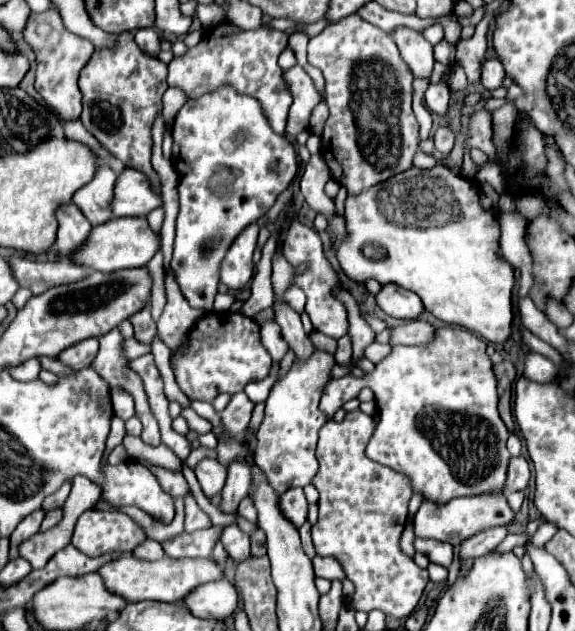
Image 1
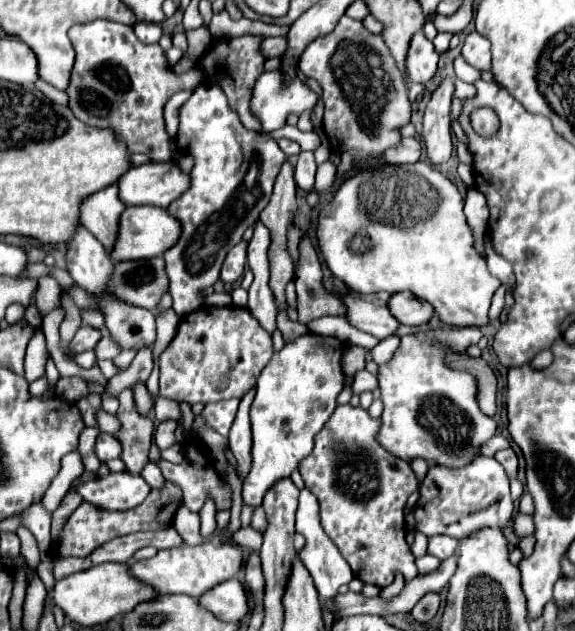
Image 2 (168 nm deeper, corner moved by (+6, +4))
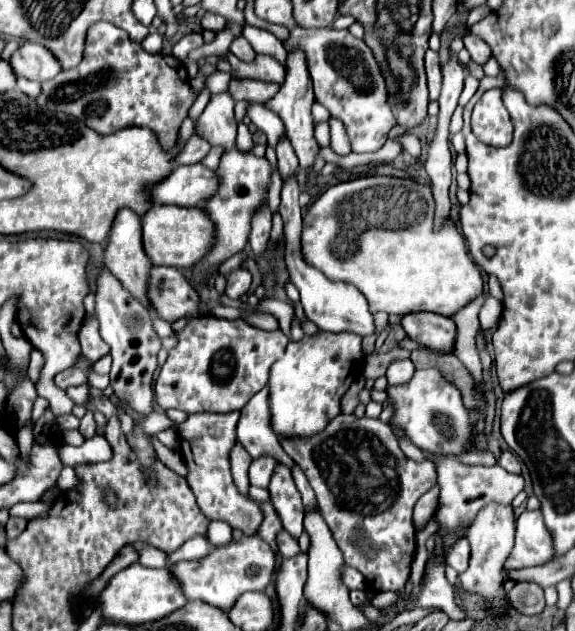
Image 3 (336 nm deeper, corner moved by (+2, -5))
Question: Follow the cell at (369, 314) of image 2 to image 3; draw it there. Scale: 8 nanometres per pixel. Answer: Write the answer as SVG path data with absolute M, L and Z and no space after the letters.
M296 178L286 180L282 188L282 204L280 204L280 216L284 220L284 256L286 256L286 266L290 272L290 282L300 292L300 302L304 306L308 320L312 320L320 330L326 330L326 332L354 332L358 336L374 334L376 332L374 316L372 312L368 312L366 298L354 286L328 280L320 270L316 270L304 260L302 246L300 246L302 208L298 204L298 196L300 196L300 186Z

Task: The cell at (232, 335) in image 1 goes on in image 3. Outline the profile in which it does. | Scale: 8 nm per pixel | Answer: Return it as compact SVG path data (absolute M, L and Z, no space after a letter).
M204 316L192 320L182 332L178 332L178 346L168 352L168 358L160 370L160 376L154 386L154 402L162 410L182 410L186 414L196 414L196 412L234 412L242 410L248 400L260 392L266 382L268 382L268 372L270 366L282 358L284 346L290 342L282 330L274 332L264 332L260 328L250 326L246 320L220 320L214 316Z

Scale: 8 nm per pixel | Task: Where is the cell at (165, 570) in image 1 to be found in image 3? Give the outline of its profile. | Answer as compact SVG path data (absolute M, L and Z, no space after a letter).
M254 534L242 542L218 546L202 560L176 562L170 566L170 572L180 582L180 588L188 600L202 600L220 610L228 610L240 594L248 590L264 590L270 584L274 562L272 548L258 534Z

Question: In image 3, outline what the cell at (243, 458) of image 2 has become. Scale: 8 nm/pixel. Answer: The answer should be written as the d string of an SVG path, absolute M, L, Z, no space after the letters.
M264 386L244 408L236 428L238 442L255 459L263 455L272 456L277 461L294 468L292 458L282 450L276 434L270 428L270 410L268 410L268 386Z

